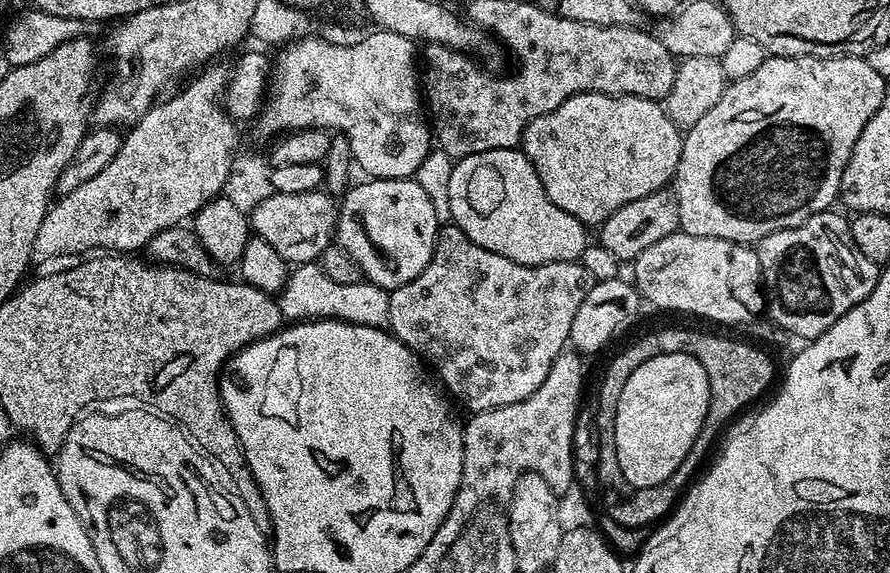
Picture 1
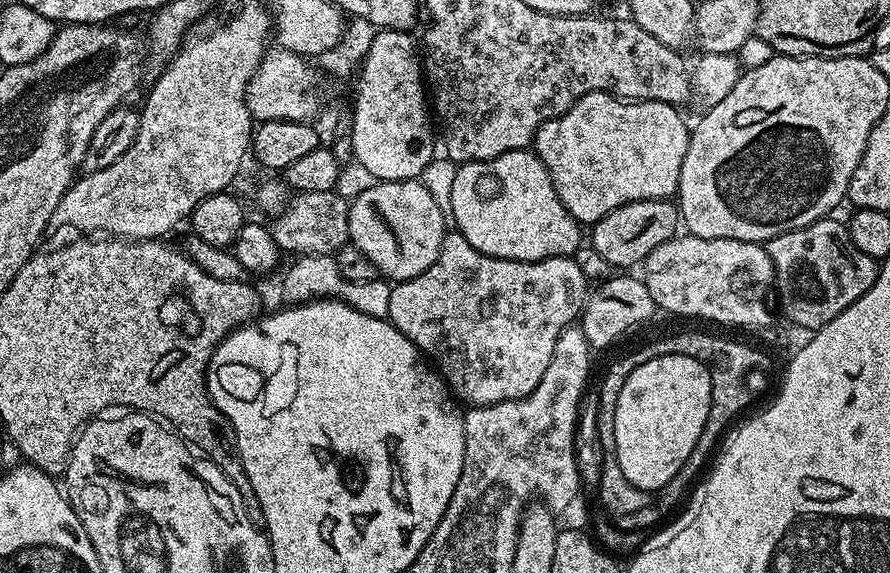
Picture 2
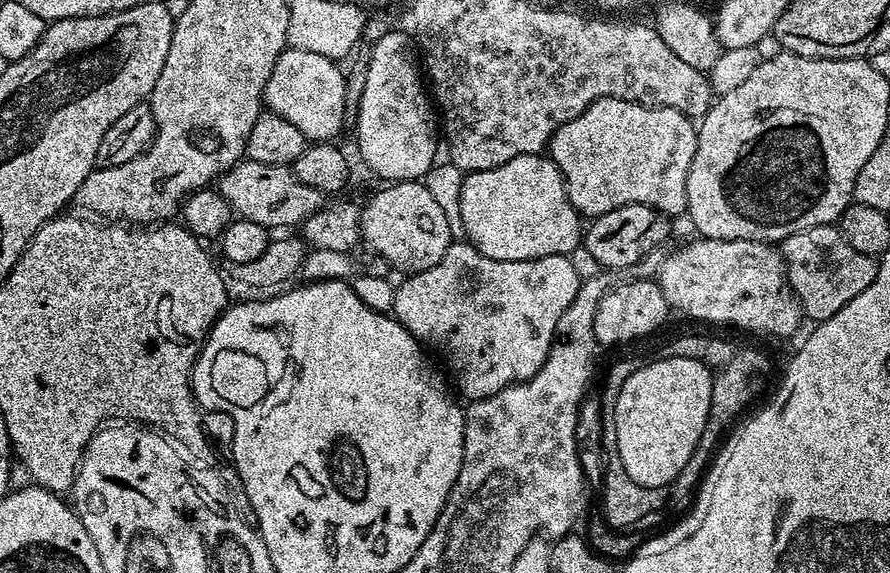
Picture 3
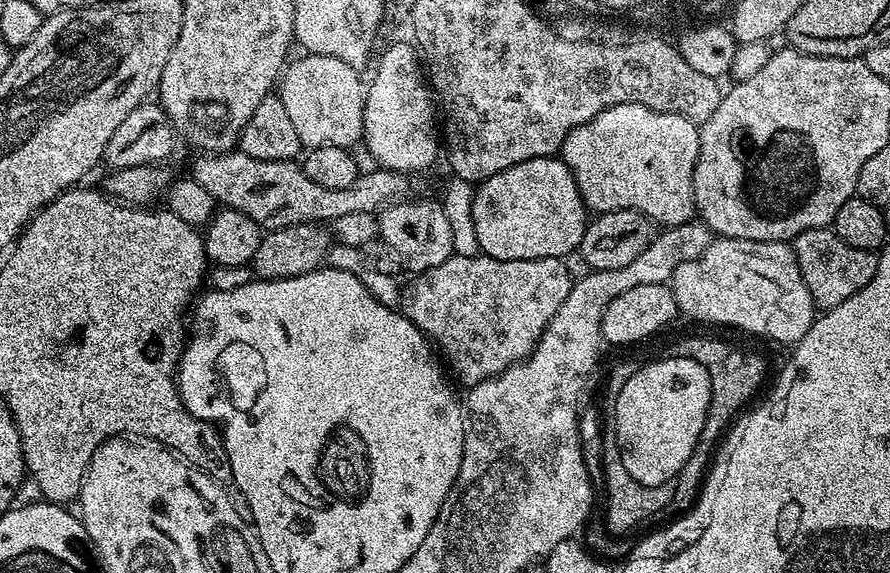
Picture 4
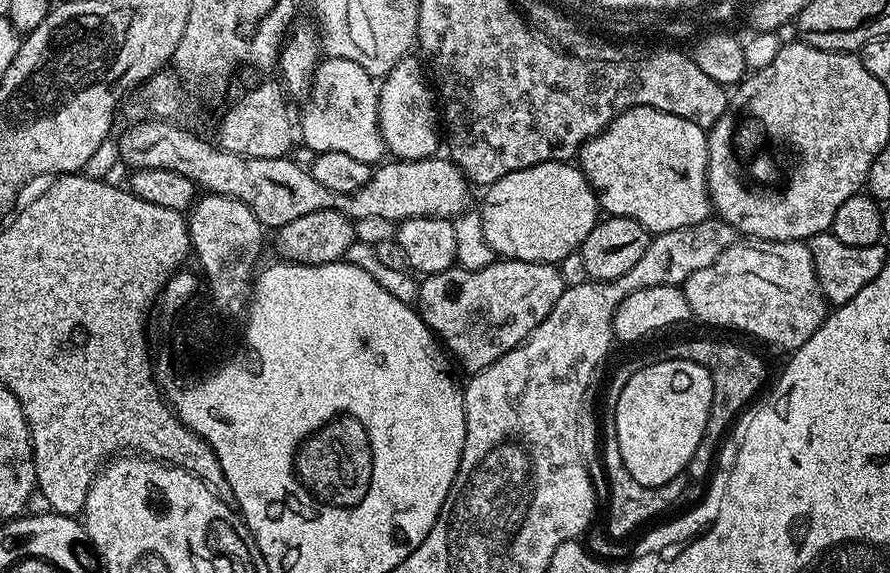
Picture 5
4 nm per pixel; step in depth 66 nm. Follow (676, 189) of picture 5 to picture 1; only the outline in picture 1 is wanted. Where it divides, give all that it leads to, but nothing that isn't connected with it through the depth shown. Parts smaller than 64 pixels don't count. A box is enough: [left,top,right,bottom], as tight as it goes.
[522,92,683,226]

